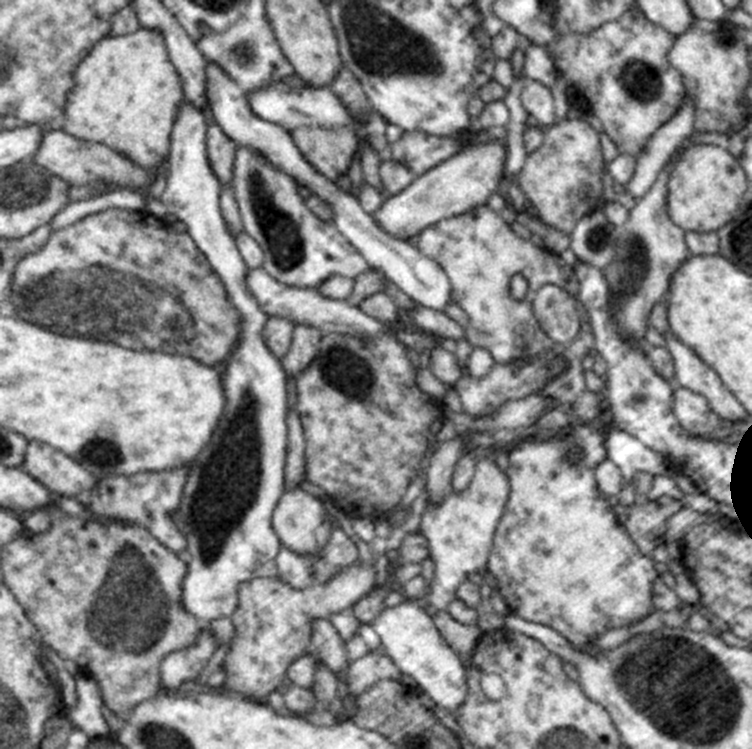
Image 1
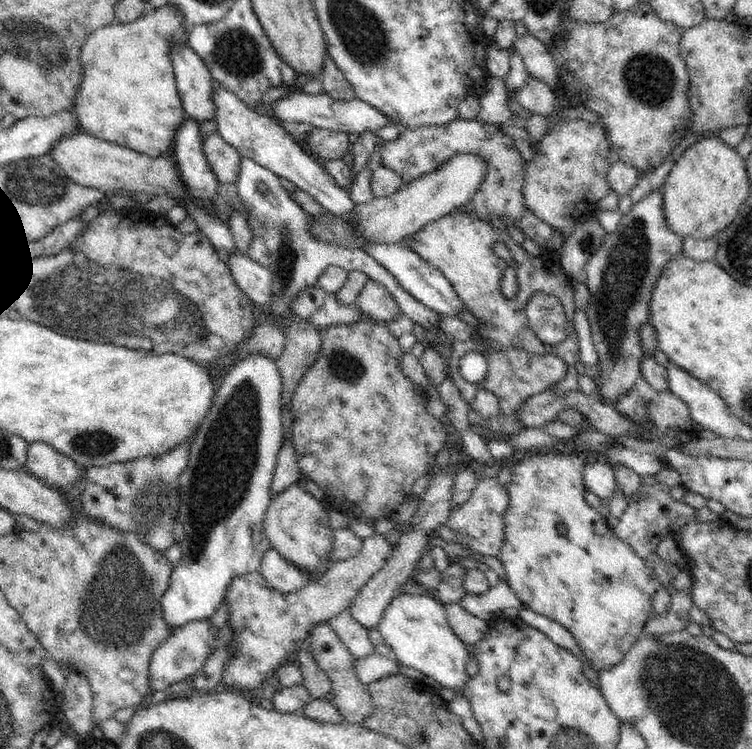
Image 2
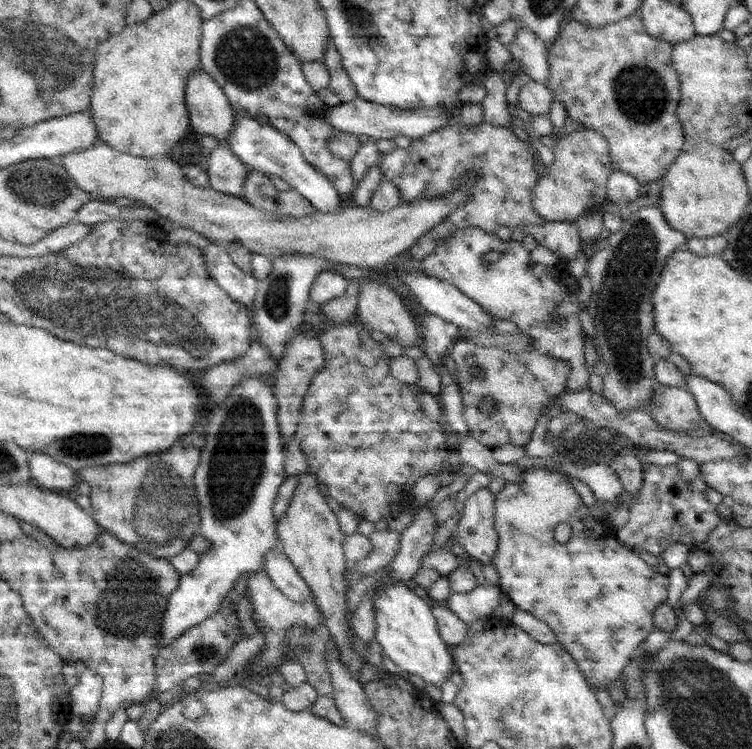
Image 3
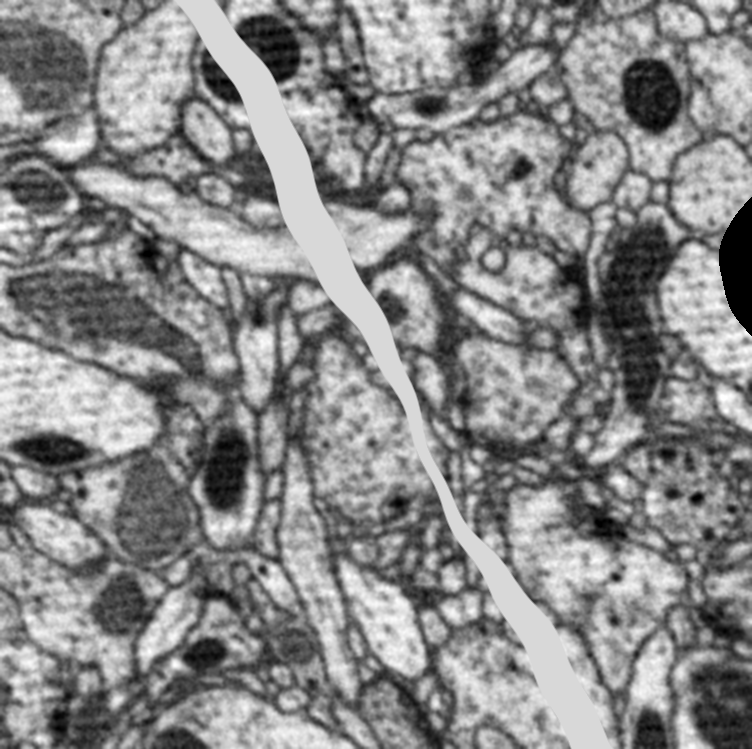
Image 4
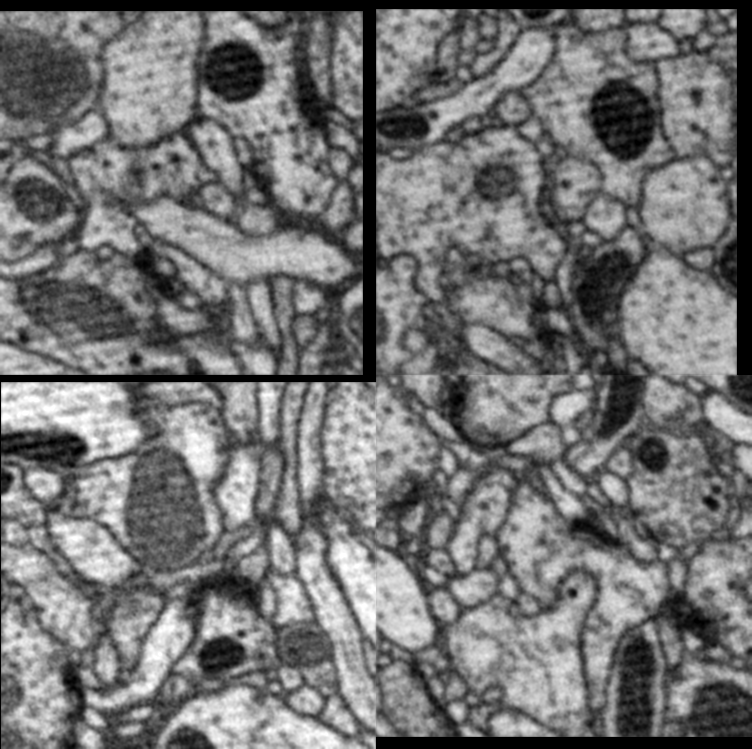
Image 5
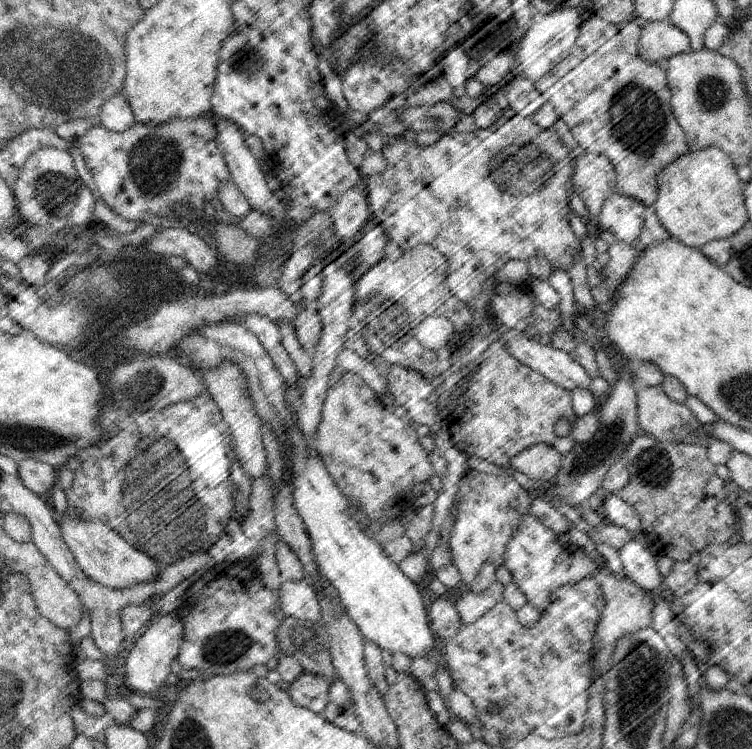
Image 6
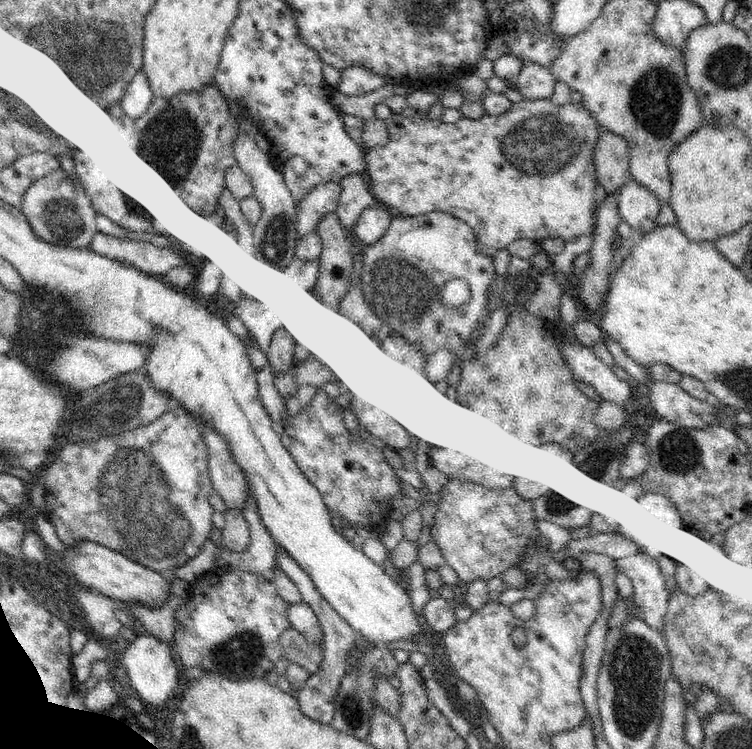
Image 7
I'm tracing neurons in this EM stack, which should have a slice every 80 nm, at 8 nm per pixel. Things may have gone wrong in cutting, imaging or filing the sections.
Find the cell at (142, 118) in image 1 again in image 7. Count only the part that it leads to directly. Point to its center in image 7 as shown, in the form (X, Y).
(183, 39)

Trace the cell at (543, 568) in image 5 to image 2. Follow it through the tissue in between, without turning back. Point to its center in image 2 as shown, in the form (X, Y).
(593, 584)

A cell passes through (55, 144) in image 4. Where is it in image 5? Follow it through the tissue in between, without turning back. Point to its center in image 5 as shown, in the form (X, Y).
(93, 128)

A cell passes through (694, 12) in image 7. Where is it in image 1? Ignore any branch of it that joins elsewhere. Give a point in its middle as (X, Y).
(666, 9)

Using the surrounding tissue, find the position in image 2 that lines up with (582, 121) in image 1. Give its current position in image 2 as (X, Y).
(584, 116)

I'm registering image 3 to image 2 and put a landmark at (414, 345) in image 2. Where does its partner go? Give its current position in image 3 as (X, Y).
(417, 350)

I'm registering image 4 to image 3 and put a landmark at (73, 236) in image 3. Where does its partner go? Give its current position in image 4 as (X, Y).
(65, 241)

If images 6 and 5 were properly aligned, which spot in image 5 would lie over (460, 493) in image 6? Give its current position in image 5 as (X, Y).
(460, 480)

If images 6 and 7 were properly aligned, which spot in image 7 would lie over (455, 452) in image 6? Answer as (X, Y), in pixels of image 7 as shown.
(436, 473)

